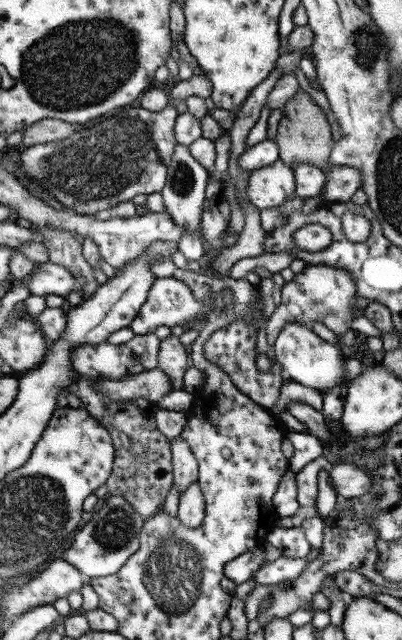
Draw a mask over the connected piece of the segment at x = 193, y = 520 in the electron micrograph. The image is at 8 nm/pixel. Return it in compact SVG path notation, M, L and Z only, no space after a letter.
M200 482L186 489L180 498L179 514L184 524L196 528L203 525L208 514L208 501Z

